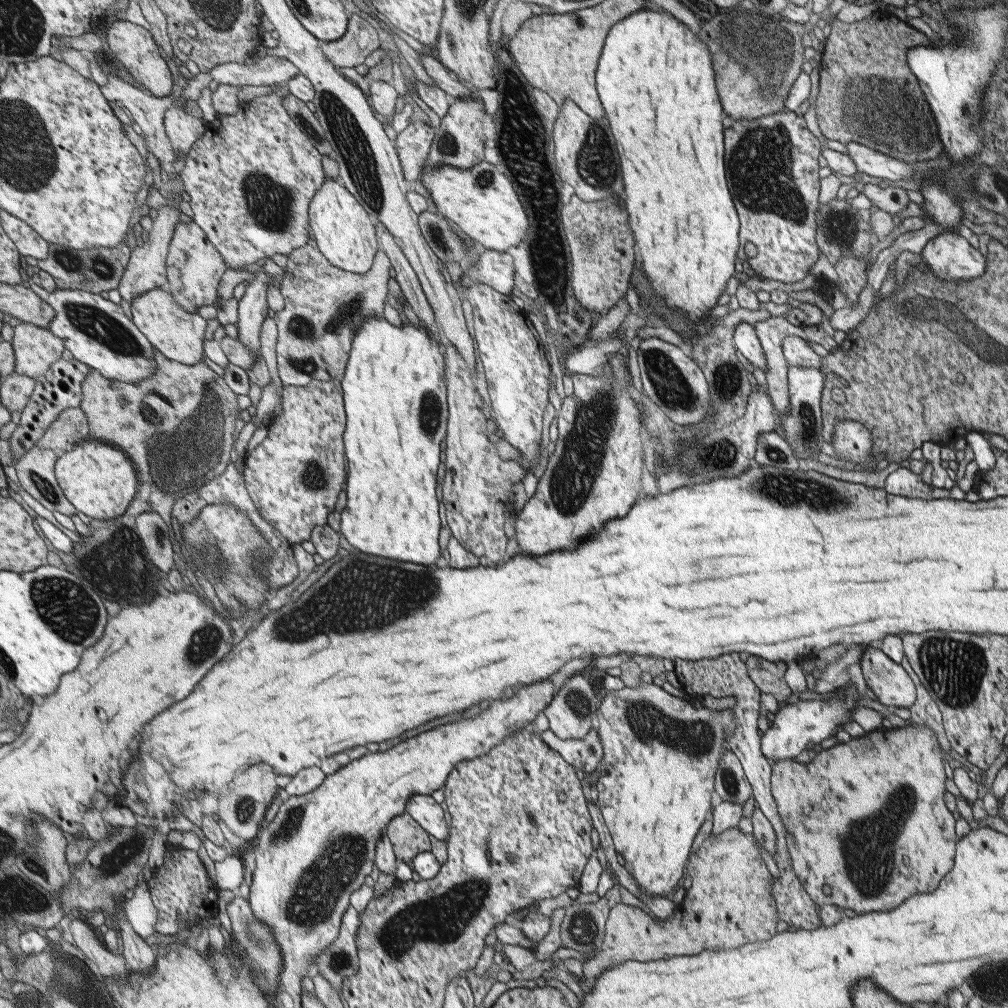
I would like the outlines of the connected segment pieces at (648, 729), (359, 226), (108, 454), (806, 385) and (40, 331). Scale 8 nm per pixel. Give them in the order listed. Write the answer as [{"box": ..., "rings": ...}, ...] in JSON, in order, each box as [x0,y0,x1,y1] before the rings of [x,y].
[{"box":[596,682,737,897],"rings":[[[643,682],[636,688],[626,686],[624,689],[608,692],[598,707],[596,721],[598,722],[596,724],[597,733],[603,746],[603,759],[599,765],[602,775],[598,781],[596,780],[596,784],[598,784],[598,801],[596,804],[601,808],[611,837],[614,838],[615,849],[624,857],[626,870],[636,879],[640,888],[653,895],[668,897],[668,892],[672,892],[678,886],[678,882],[680,882],[680,878],[684,874],[686,860],[688,860],[690,850],[692,850],[692,841],[698,834],[700,826],[706,822],[708,812],[713,808],[710,802],[712,802],[712,792],[715,790],[714,779],[716,778],[718,766],[720,766],[720,757],[725,747],[724,742],[727,739],[727,734],[733,734],[737,730],[737,722],[733,712],[731,709],[715,711],[704,706],[696,708],[691,703],[688,703],[686,699],[673,696],[664,691],[662,687],[654,685],[654,683]]]},{"box":[311,178,378,274],"rings":[[[339,178],[329,179],[318,191],[311,205],[311,226],[323,253],[334,266],[356,274],[364,274],[373,267],[378,250],[377,230],[366,210],[360,206],[353,191]]]},{"box":[57,437,141,521],"rings":[[[91,437],[76,445],[72,452],[61,455],[57,462],[57,478],[66,497],[92,519],[107,521],[122,517],[139,495],[141,480],[137,465],[117,445]]]},{"box":[780,366,828,460],"rings":[[[789,366],[787,372],[788,386],[789,386],[789,413],[780,414],[781,426],[784,429],[787,443],[791,446],[795,456],[810,460],[813,454],[820,451],[827,451],[828,445],[823,437],[823,418],[821,413],[821,396],[825,385],[825,372],[822,368],[812,368],[811,366]]]},{"box":[13,322,66,380],"rings":[[[22,322],[14,328],[13,343],[17,354],[17,371],[38,380],[62,360],[66,341],[50,328]]]}]

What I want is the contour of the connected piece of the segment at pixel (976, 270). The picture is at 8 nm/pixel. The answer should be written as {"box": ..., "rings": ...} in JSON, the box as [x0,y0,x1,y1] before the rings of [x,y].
{"box":[921,229,986,280],"rings":[[[950,229],[929,240],[921,255],[942,280],[979,278],[986,268],[978,248]]]}

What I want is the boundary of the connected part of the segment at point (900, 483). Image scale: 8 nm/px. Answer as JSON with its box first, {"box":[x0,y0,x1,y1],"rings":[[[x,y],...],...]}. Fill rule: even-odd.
{"box":[884,466,932,499],"rings":[[[902,466],[890,471],[884,482],[884,490],[889,494],[902,495],[907,498],[932,499],[931,485],[924,484],[919,474]]]}

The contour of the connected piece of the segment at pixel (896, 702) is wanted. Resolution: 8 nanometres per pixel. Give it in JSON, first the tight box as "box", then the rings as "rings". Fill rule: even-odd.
{"box":[861,646,915,709],"rings":[[[867,646],[861,658],[861,671],[867,686],[882,704],[909,709],[915,703],[914,682],[902,665],[880,649]]]}

